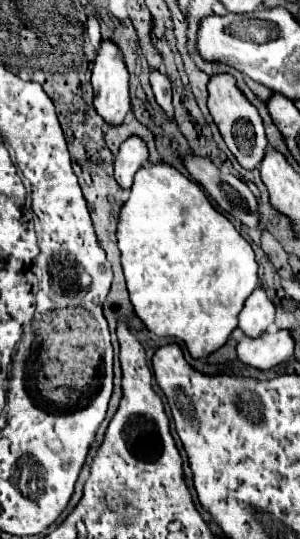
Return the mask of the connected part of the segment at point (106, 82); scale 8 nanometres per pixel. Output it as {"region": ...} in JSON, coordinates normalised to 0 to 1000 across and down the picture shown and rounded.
{"region":[[[337,74],[310,122],[303,156],[317,167],[310,197],[363,230],[403,230],[437,204],[430,134],[403,89],[370,74]]]}

